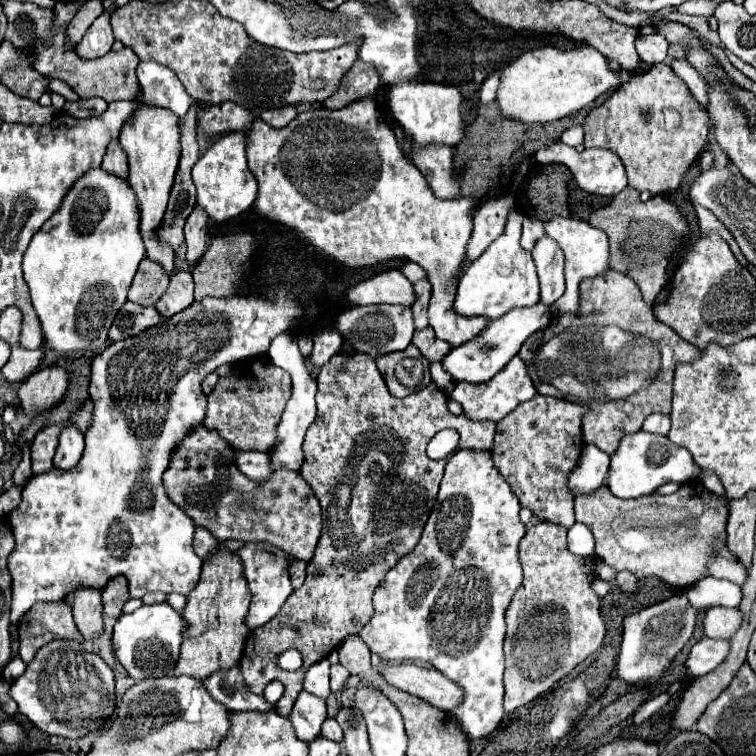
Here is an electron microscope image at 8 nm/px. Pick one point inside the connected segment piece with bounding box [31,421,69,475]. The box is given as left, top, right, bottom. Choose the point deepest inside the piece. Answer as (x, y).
(43, 446)

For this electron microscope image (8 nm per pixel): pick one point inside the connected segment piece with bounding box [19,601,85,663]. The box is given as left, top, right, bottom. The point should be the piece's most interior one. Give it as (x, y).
(45, 622)

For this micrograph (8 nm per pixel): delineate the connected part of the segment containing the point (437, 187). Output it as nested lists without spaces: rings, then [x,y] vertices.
[[[411,141],[413,165],[423,173],[435,197],[439,199],[459,199],[459,185],[453,181],[453,155],[447,145],[425,145],[419,149]]]

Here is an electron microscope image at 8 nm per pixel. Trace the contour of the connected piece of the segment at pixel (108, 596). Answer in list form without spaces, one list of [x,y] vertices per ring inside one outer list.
[[[123,575],[113,577],[113,579],[103,587],[101,597],[103,597],[105,615],[117,619],[117,617],[121,615],[123,603],[129,599],[129,593],[127,593],[127,579],[125,579]]]

